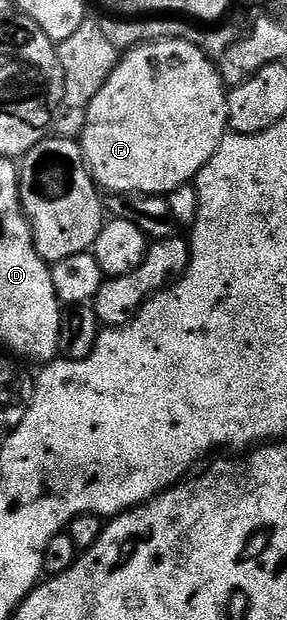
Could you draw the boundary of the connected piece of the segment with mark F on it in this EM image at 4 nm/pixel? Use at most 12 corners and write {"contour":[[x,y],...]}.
{"contour":[[187,41],[125,50],[80,136],[110,195],[189,185],[230,129]]}

